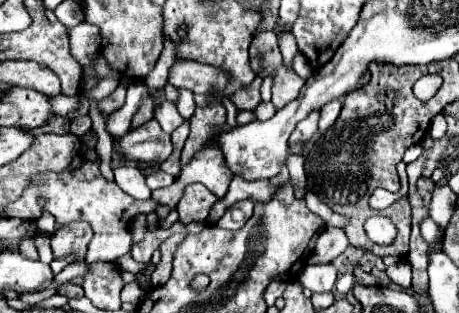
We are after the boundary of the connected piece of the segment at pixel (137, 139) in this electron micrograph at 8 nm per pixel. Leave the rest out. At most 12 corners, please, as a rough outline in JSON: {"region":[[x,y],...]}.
{"region":[[156,120],[116,140],[128,162],[164,162],[174,144]]}

